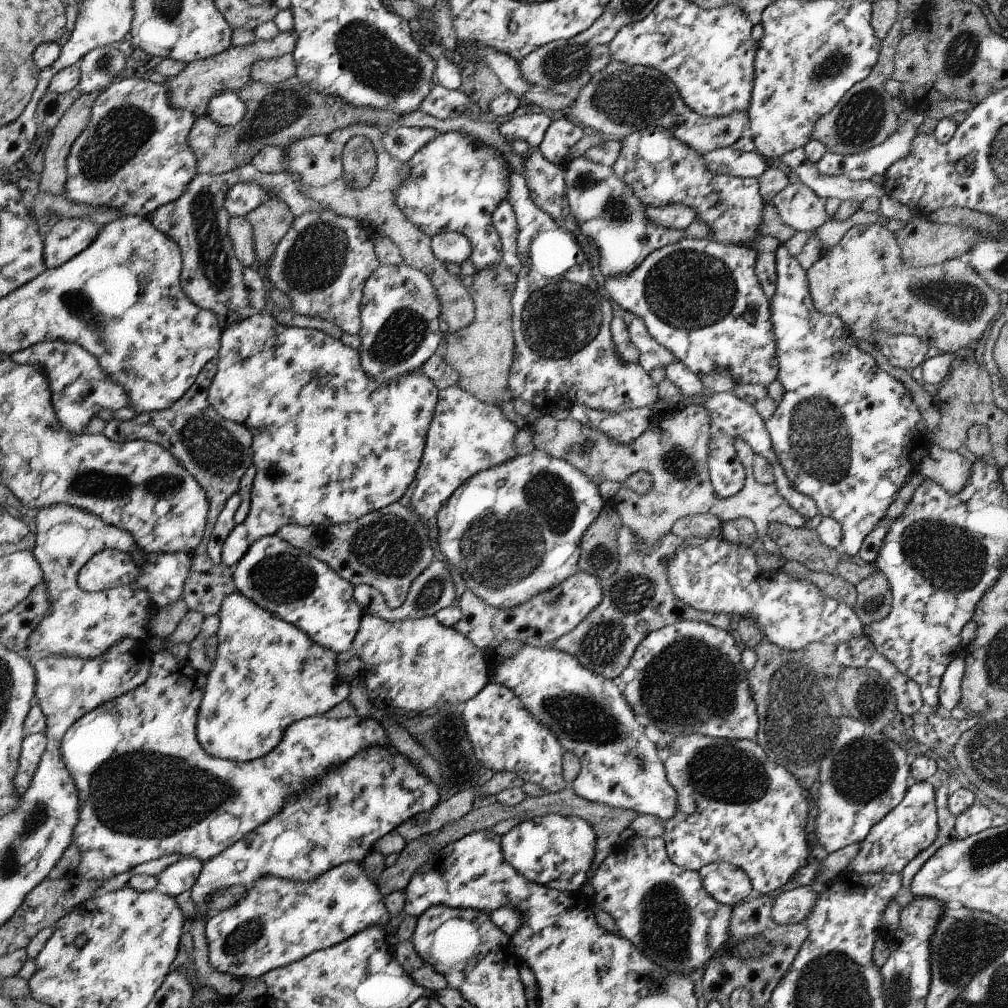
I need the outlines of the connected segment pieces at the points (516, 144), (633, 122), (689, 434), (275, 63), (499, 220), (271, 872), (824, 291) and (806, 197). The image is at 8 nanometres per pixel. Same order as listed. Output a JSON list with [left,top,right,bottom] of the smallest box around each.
[[512,140,566,223],[568,61,749,167],[529,404,807,555],[250,54,296,85],[492,198,520,269],[192,746,439,917],[806,223,1002,353],[770,183,831,232]]

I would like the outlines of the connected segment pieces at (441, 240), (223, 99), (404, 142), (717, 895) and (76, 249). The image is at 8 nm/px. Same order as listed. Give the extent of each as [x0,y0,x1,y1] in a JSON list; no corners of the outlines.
[[432,231,471,265],[206,90,246,126],[382,125,438,162],[698,862,754,907],[45,218,104,269]]

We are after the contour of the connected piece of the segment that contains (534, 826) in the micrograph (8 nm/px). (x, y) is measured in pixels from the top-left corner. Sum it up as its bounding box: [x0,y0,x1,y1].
[501,814,597,892]

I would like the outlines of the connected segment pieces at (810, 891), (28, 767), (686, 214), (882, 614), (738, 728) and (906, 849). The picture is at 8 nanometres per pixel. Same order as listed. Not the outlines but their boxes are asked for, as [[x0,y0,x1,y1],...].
[[770,886,818,925],[16,733,49,793],[645,202,696,230],[853,570,893,626],[618,621,760,741],[845,782,938,874]]

